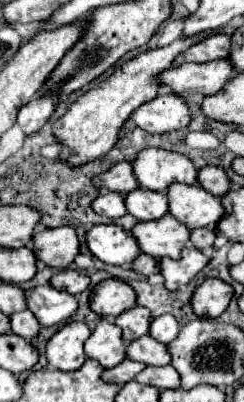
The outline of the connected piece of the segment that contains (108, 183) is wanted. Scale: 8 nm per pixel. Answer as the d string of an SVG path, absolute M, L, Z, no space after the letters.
M121 161L117 165L113 165L109 171L97 175L93 179L93 185L97 189L109 189L109 191L117 191L117 193L131 193L139 187L135 175L133 175L133 167L127 161Z

